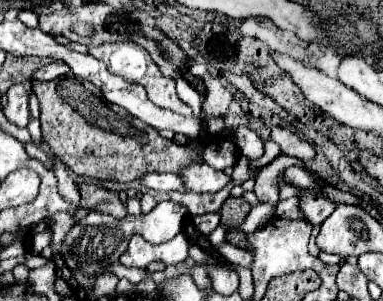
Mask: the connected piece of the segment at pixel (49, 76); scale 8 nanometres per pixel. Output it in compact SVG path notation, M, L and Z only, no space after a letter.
M54 61L54 63L50 63L50 65L42 67L42 69L38 69L38 71L32 75L32 79L34 79L34 81L52 81L52 79L56 79L56 77L66 75L68 71L70 71L68 65Z

